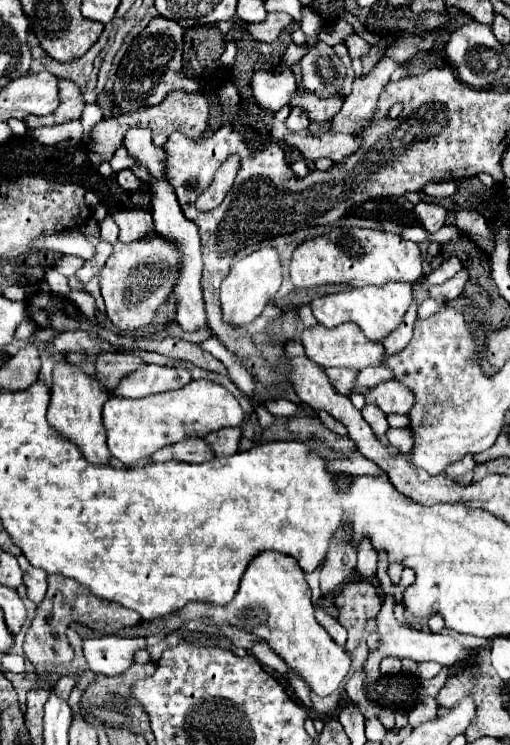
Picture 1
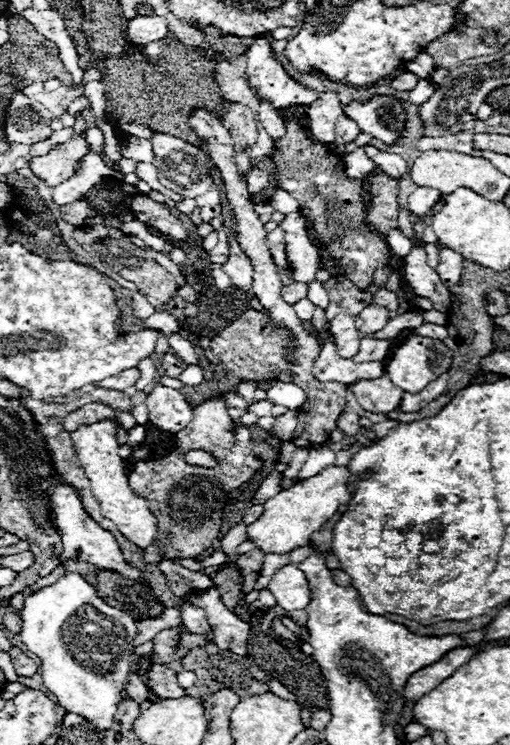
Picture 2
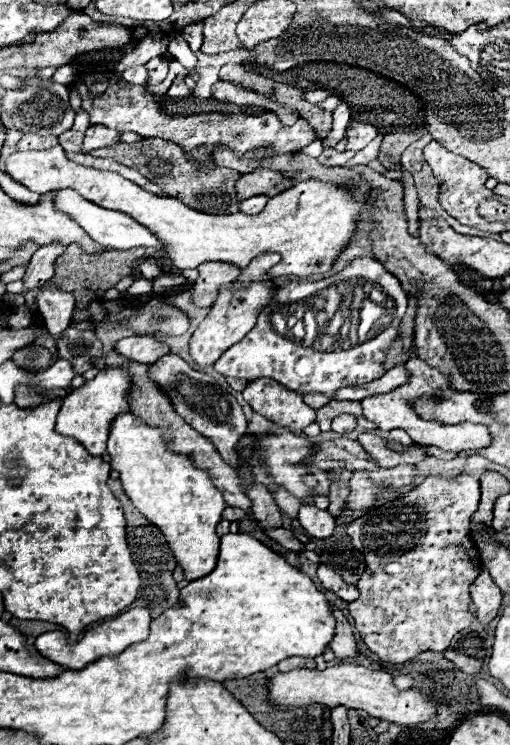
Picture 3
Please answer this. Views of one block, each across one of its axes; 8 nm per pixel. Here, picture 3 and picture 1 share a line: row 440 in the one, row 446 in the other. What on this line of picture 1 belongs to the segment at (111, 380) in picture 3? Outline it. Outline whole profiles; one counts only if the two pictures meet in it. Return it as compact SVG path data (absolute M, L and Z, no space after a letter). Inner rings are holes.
M58 362L52 370L52 398L48 406L48 422L56 428L58 434L72 440L80 452L92 464L108 464L110 452L106 448L104 438L104 422L102 422L102 406L108 400L110 392L102 388L94 378L84 374L84 370L76 364Z

